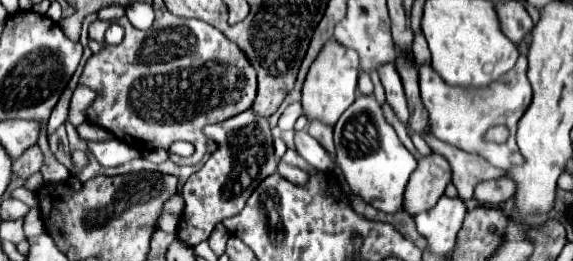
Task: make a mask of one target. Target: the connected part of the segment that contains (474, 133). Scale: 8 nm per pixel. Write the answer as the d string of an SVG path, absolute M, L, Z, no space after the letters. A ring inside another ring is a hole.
M521 55L515 63L515 67L501 77L501 81L493 81L493 85L487 85L485 89L461 89L457 85L449 85L441 81L441 75L435 73L431 63L419 65L419 87L421 87L421 99L429 113L431 121L431 133L463 151L479 153L483 155L491 165L499 169L513 169L513 165L521 165L521 153L515 143L515 131L517 121L523 117L527 103L531 103L533 91L527 79L527 57ZM493 125L507 125L511 135L503 145L487 143L483 141L483 135Z

